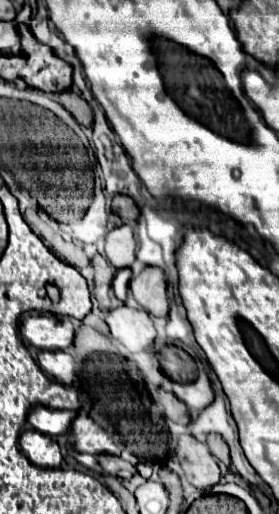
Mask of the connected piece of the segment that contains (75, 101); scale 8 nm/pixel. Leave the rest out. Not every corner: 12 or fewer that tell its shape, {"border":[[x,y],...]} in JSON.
{"border":[[67,90],[59,102],[79,125],[93,125],[93,111],[83,97]]}

